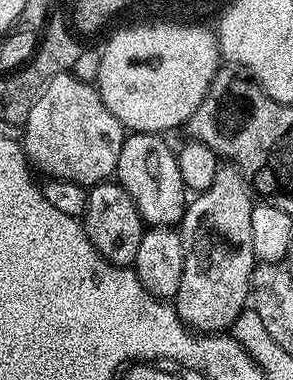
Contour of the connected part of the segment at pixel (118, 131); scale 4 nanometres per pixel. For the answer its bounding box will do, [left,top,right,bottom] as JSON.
[22,73,126,188]

